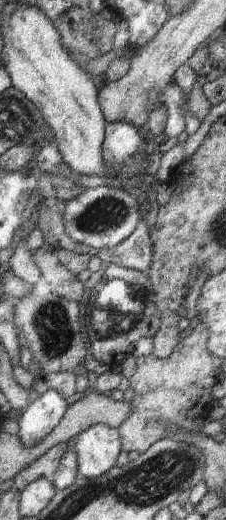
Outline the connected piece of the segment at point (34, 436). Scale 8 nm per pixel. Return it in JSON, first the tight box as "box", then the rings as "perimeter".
{"box":[18,389,72,447],"perimeter":[[[49,389],[42,392],[41,398],[36,400],[20,413],[18,437],[25,447],[34,447],[41,442],[61,422],[65,411],[72,400],[65,400],[59,392]]]}

